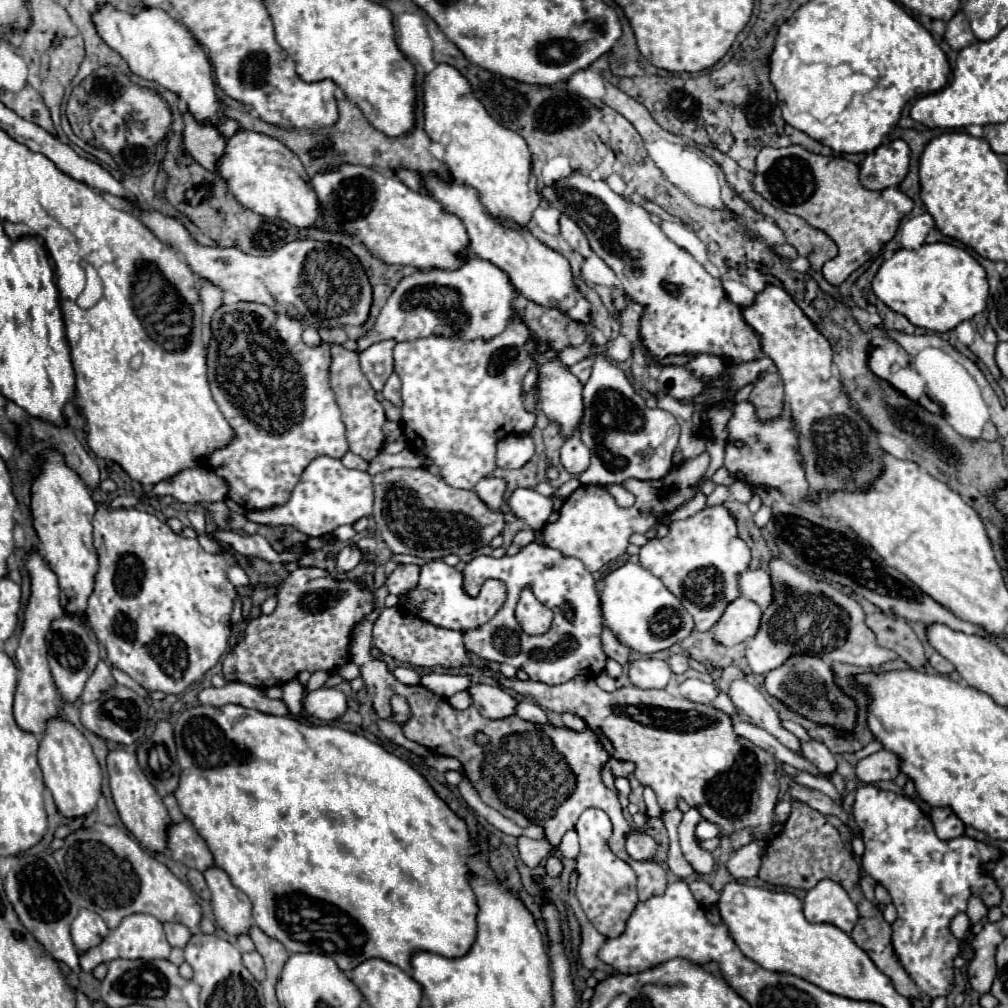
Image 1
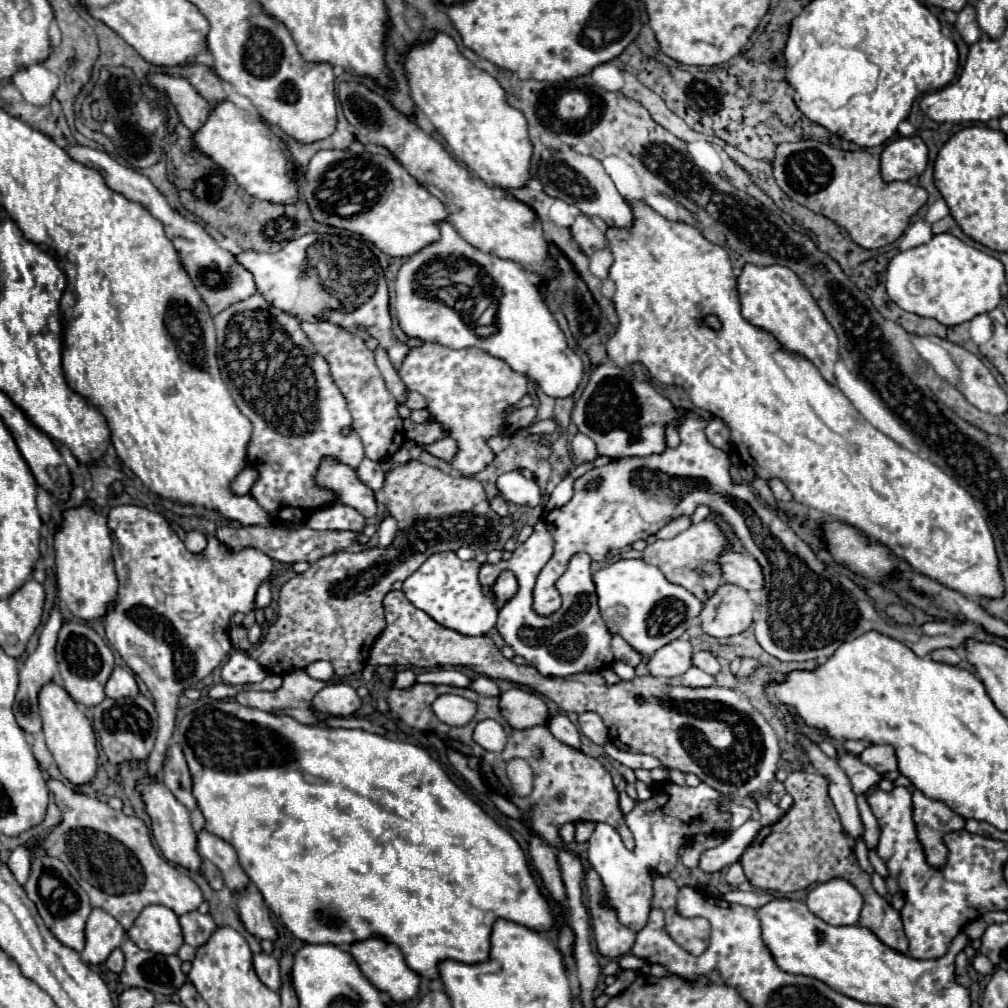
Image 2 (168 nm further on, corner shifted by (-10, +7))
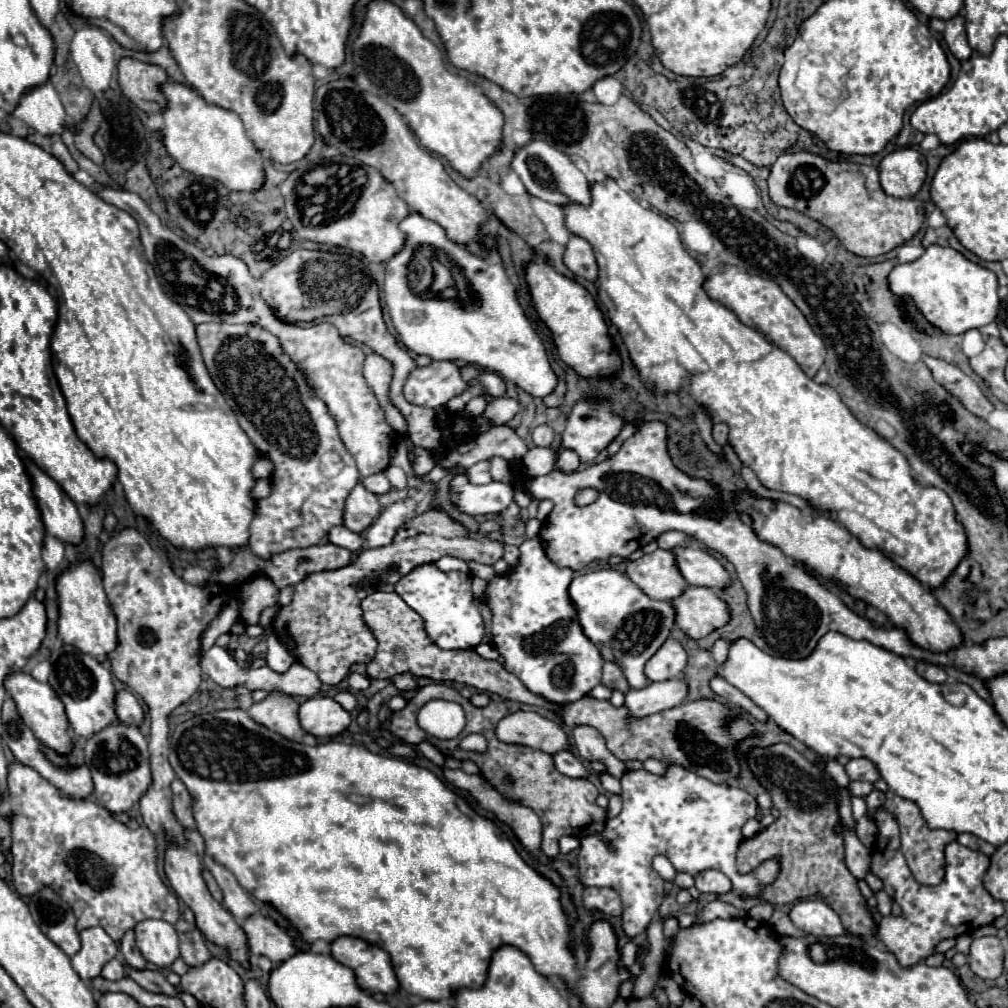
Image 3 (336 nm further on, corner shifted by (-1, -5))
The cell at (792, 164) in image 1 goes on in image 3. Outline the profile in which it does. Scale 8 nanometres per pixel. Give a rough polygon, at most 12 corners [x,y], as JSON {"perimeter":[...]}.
{"perimeter":[[781,155],[773,203],[859,257],[921,229],[923,201],[883,193],[875,167]]}

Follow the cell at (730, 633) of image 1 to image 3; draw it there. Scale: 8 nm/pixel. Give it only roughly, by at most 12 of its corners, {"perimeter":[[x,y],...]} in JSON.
{"perimeter":[[687,587],[671,603],[677,627],[703,639],[731,621],[707,587]]}

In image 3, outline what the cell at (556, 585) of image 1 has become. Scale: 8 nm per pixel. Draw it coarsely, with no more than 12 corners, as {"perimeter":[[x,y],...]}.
{"perimeter":[[537,539],[487,583],[509,673],[553,703],[601,683],[569,597]]}

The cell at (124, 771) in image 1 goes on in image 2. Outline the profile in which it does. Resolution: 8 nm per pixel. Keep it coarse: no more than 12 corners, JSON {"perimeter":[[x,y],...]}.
{"perimeter":[[146,777],[146,803],[156,845],[172,865],[198,873],[202,857],[188,809]]}

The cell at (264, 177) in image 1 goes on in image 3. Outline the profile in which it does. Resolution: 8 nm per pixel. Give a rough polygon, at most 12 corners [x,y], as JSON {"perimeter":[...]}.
{"perimeter":[[163,85],[167,153],[229,191],[265,185],[237,113]]}

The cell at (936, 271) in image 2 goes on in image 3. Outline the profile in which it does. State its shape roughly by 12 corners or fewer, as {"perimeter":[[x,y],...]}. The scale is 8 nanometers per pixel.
{"perimeter":[[951,247],[895,265],[891,293],[943,333],[997,317],[997,275]]}

